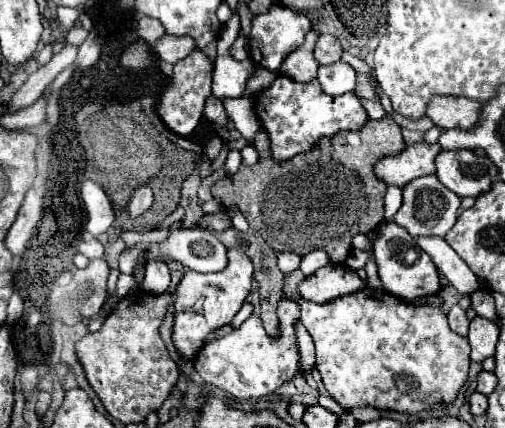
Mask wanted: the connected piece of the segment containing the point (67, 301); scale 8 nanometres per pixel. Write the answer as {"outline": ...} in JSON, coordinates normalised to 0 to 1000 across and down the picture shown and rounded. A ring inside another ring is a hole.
{"outline":[[[186,603],[166,631],[150,631],[147,654],[135,668],[111,668],[95,687],[103,738],[119,743],[135,762],[147,762],[166,743],[182,743],[186,734],[194,734],[214,692],[214,636],[218,626],[206,603]]]}

